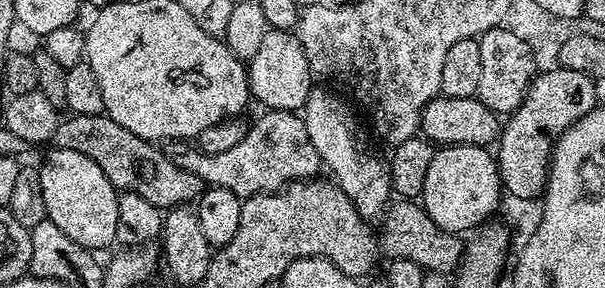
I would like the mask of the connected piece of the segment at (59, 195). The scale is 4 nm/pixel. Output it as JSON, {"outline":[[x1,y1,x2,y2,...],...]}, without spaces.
{"outline":[[54,148,40,164,38,173,40,190,44,190,46,218,56,222,72,242,91,250,115,243,119,193,96,162,74,150]]}

